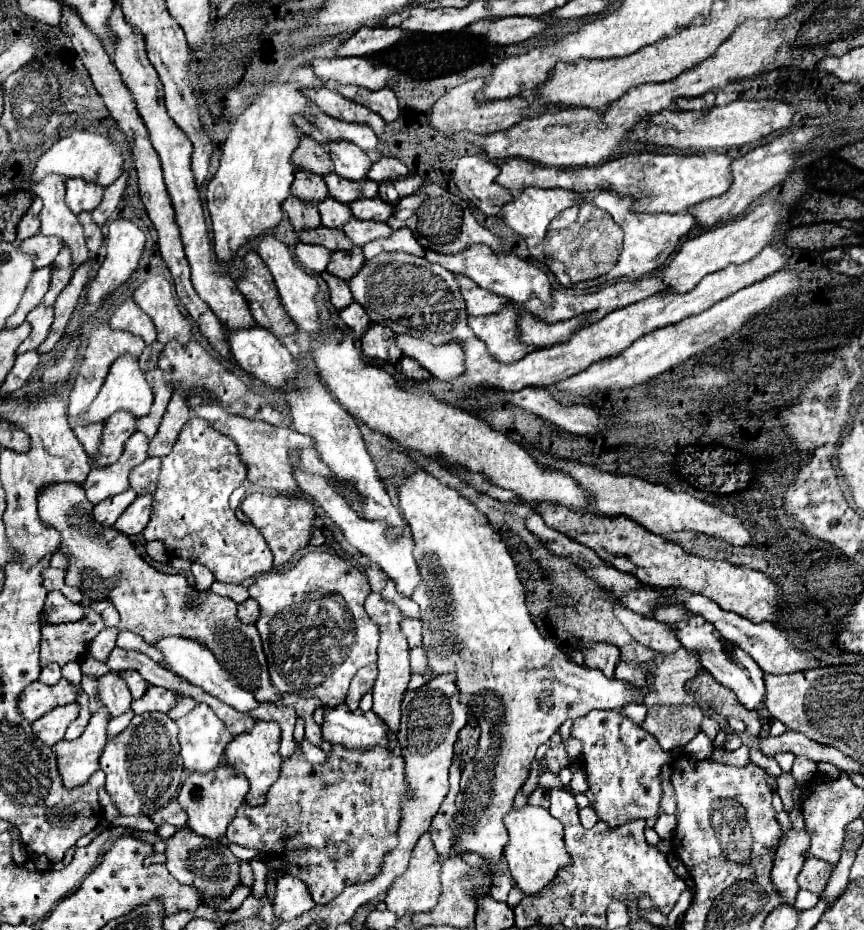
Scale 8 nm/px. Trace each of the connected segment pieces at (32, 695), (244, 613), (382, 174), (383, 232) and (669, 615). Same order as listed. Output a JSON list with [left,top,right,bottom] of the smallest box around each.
[[18,678,76,722],[238,598,260,624],[368,156,408,182],[344,218,392,246],[656,608,686,622]]

